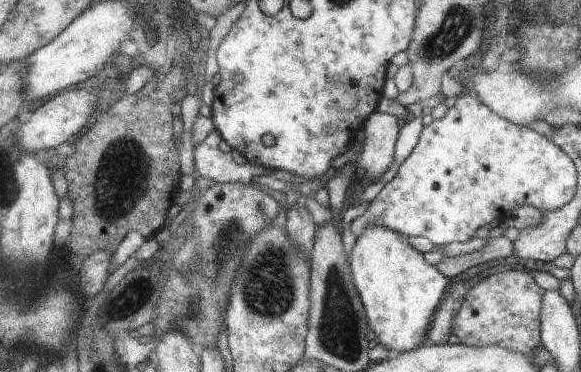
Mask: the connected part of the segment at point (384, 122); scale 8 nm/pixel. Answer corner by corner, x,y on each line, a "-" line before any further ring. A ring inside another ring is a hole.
374,112
370,116
370,119
366,122
365,130
365,140
363,146
363,151
357,160
356,168
361,166
367,174
367,178
372,183
376,183
381,180
381,177
393,164
395,160
395,145
399,136
399,131
402,121
393,115
387,113

